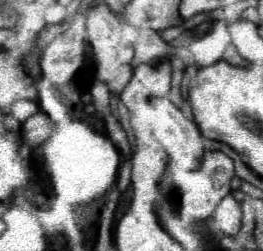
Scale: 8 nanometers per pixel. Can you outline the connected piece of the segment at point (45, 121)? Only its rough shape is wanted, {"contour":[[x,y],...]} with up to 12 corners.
{"contour":[[44,112],[30,116],[24,138],[30,146],[42,144],[54,128]]}

